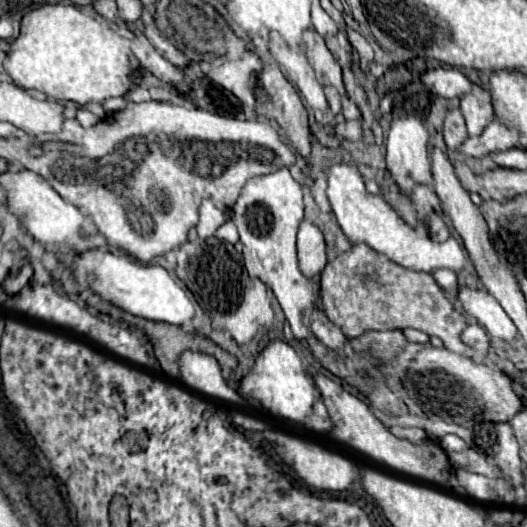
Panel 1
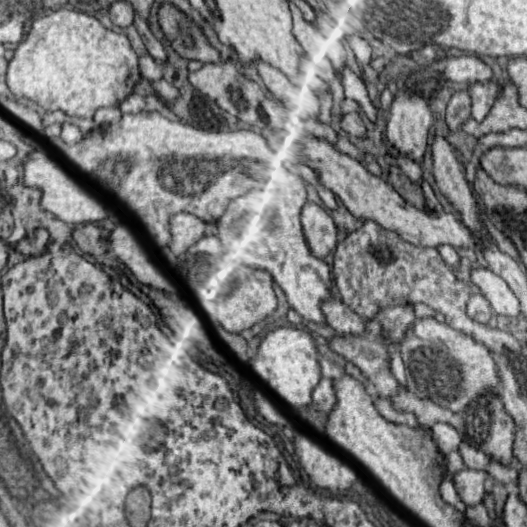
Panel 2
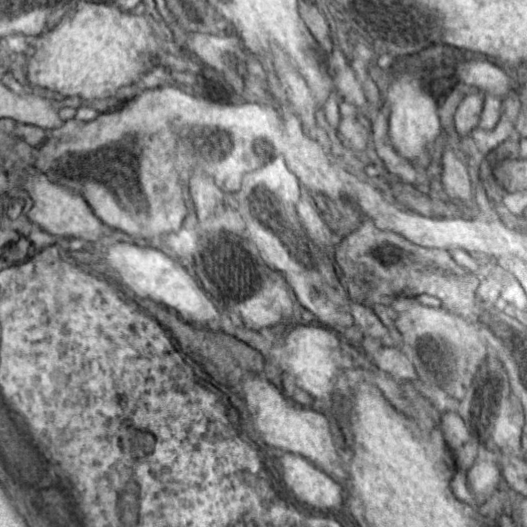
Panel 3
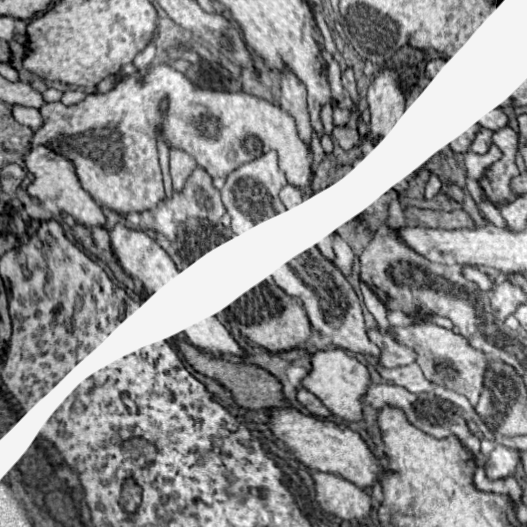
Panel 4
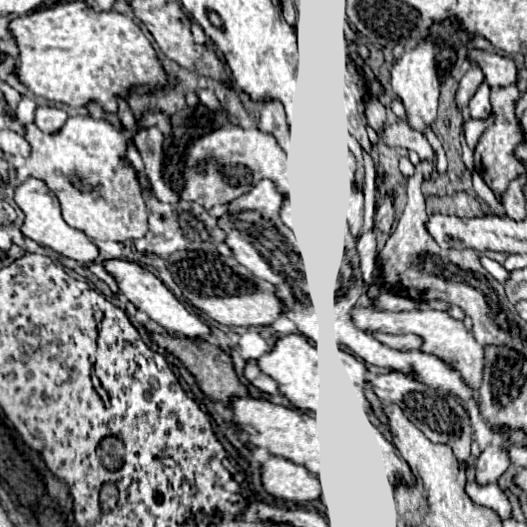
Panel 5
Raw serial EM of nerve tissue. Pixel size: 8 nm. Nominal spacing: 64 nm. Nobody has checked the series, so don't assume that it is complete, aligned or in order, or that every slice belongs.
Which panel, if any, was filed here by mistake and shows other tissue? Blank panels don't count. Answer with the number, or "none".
none

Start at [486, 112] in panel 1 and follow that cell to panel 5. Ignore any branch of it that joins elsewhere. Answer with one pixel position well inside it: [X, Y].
[480, 106]

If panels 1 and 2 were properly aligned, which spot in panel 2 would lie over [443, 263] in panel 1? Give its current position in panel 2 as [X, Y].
[443, 238]

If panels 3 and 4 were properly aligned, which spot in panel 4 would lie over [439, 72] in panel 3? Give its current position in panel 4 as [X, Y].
[405, 73]

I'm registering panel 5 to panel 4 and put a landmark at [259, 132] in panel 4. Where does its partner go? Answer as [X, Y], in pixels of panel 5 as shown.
[247, 160]

